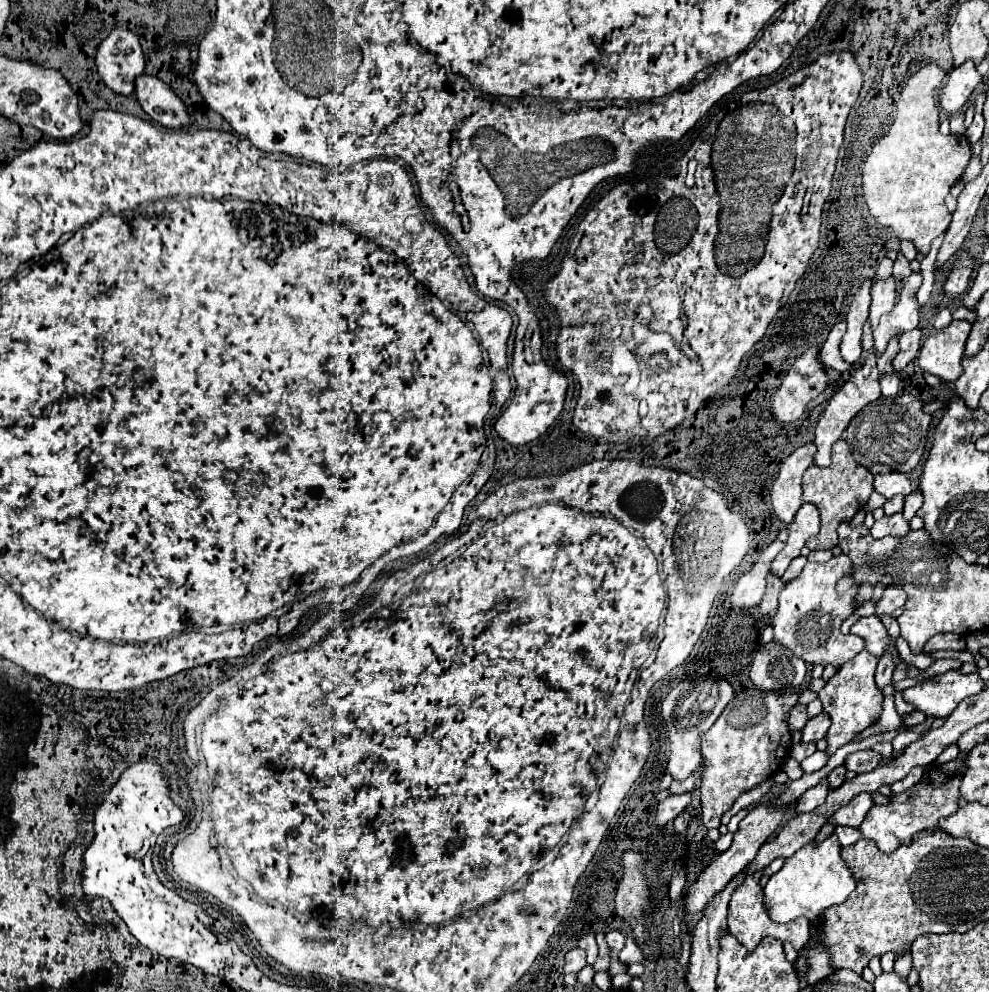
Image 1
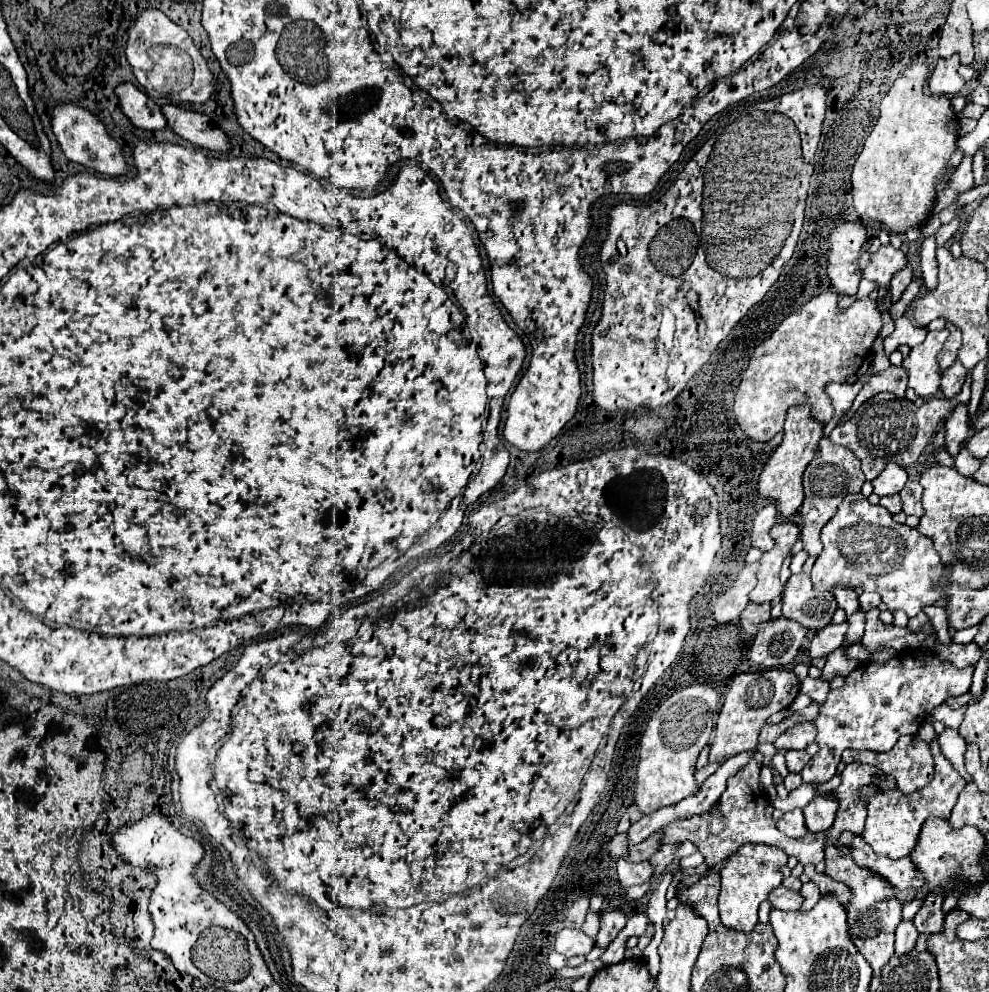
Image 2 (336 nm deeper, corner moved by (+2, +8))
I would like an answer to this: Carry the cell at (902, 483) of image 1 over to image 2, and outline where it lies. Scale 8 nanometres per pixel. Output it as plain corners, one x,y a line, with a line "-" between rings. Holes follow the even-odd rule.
887,465
885,471
877,479
873,479
871,483
873,483
873,493
877,493
879,497
895,495
905,487
907,471
901,469
899,465

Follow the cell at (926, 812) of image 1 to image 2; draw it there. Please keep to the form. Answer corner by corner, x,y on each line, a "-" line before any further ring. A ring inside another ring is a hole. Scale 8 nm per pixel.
937,741
931,743
931,753
935,757
935,775
933,775
933,781
929,781
929,785
925,785
923,789
917,789
907,795
901,793
899,789
893,789
893,791
877,791
873,787
861,789
861,793
867,795
867,811
869,811
863,839
865,839
865,843
869,843
873,847
873,851
877,855
885,855
891,859
909,857
915,849
923,821
929,815
949,819
949,815
957,803
957,797
963,791
963,787
967,785
967,781
945,759

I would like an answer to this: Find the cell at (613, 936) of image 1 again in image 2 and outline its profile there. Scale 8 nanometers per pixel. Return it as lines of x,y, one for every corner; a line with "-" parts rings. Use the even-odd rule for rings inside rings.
615,909
615,911
603,911
601,913
601,925
599,925
599,933
597,933
595,945
605,949
617,937
617,933
625,927
625,923
627,923
627,917
619,909

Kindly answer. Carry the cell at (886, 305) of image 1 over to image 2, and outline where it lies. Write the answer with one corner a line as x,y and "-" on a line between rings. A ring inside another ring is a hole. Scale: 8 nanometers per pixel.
881,245
879,251
871,255
871,259
863,271
863,277
885,287
891,281
893,273
903,269
905,263
907,263
907,257
901,249
895,249
891,245

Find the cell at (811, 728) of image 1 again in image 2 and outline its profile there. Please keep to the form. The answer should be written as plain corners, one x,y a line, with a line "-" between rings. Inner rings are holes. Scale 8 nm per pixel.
805,721
805,725
797,725
793,729
787,729
781,737
777,737
775,741
775,747
781,751
781,749
805,749
809,743
813,743
815,739
815,725
811,721

